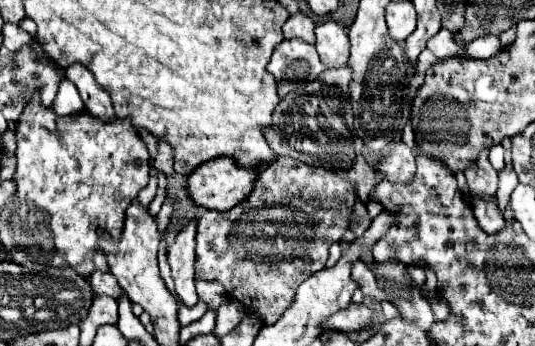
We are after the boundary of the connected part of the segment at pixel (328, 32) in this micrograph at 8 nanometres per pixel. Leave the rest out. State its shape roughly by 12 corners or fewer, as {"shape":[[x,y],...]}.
{"shape":[[337,23],[315,29],[317,53],[327,69],[345,67],[347,31]]}

